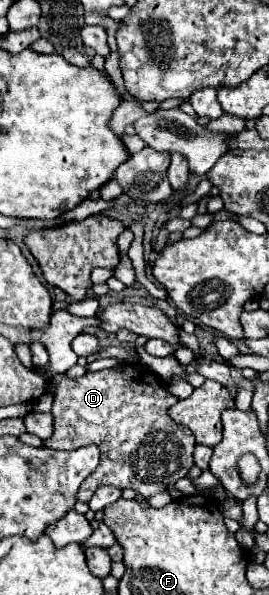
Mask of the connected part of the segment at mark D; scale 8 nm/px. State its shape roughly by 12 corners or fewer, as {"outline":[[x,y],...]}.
{"outline":[[141,363],[59,381],[47,447],[95,443],[81,483],[151,497],[187,477],[195,437]]}

